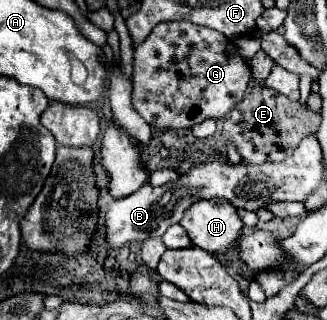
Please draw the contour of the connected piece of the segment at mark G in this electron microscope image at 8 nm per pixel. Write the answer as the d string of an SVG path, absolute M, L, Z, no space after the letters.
M184 20L160 22L152 28L148 38L140 46L134 46L132 106L152 128L186 130L208 118L224 118L232 110L232 106L236 106L236 102L244 98L248 82L250 68L240 58L240 54L236 54L232 40L206 26L196 26Z

